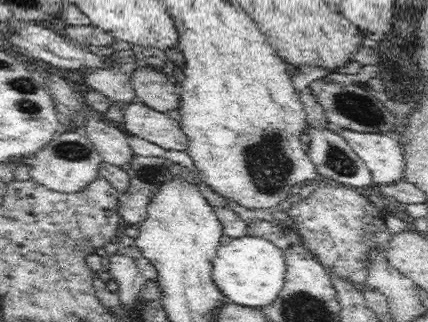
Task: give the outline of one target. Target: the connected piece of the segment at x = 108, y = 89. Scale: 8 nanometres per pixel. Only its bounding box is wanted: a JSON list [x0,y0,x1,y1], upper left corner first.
[86,40,139,112]

